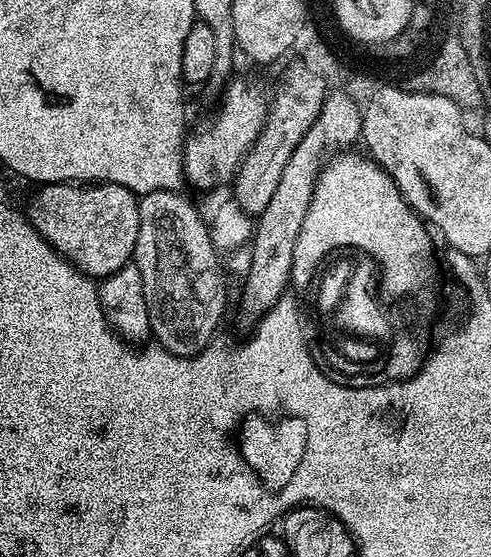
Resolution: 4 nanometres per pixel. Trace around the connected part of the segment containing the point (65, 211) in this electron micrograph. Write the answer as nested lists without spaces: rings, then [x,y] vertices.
[[[59,183],[42,185],[39,190],[34,197],[34,206],[28,209],[29,220],[33,221],[42,238],[62,256],[68,258],[77,269],[81,269],[90,277],[101,279],[120,271],[120,267],[131,264],[140,219],[138,197],[129,189],[105,183],[94,183],[89,187],[83,187],[78,183]]]

